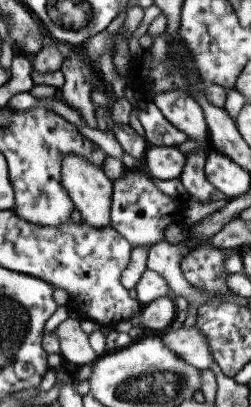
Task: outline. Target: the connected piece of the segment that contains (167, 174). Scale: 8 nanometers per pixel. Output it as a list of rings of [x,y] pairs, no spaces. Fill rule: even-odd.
[[[148,146],[143,154],[142,169],[152,178],[176,179],[185,164],[185,154],[176,147]]]

